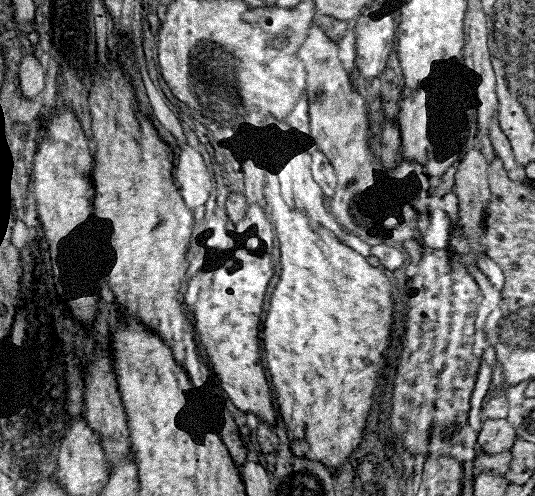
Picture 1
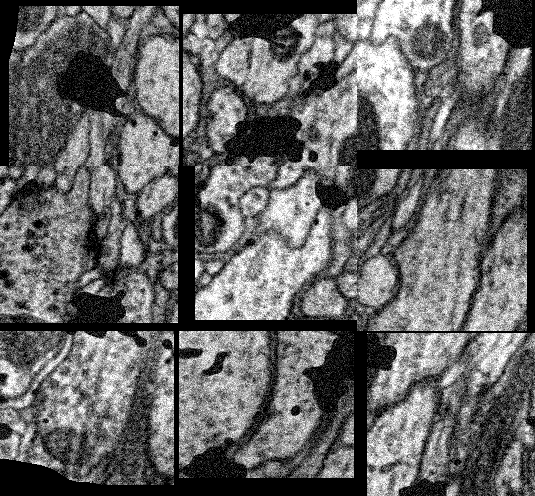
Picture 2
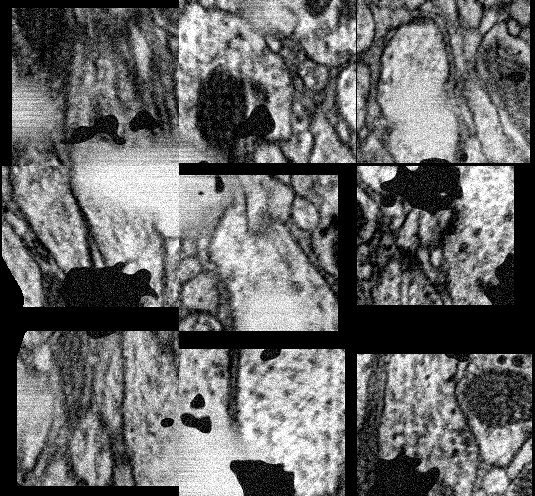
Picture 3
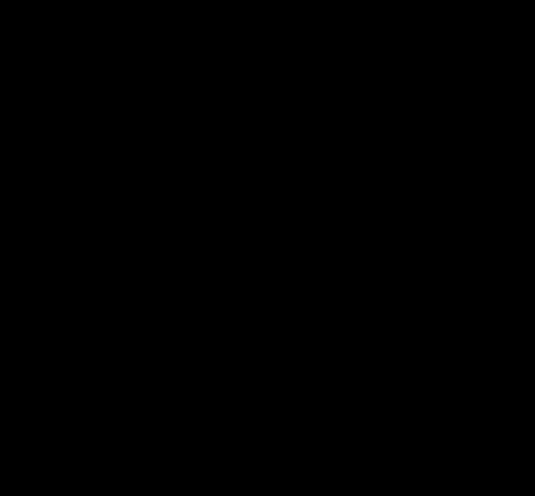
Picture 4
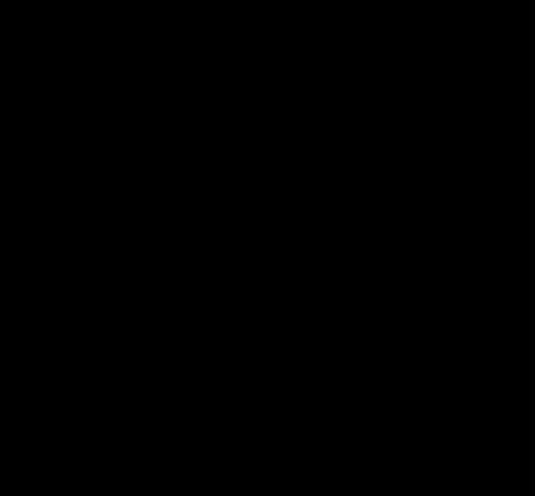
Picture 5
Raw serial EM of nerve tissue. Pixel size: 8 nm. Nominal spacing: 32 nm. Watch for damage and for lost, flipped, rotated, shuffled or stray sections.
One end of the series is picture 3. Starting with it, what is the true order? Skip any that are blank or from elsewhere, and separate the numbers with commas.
3, 2, 1

